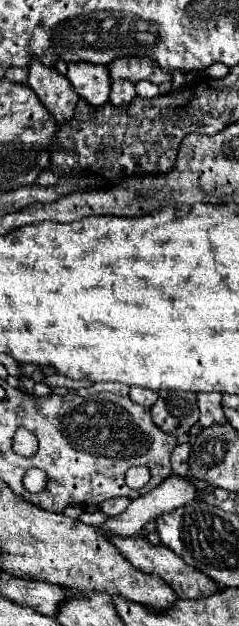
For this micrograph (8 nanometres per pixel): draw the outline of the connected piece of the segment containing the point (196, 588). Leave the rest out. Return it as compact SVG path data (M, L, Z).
M137 535L137 537L127 537L127 539L123 539L123 537L113 537L111 539L115 545L117 545L117 549L131 561L131 565L133 567L137 567L137 569L141 569L141 571L145 571L145 573L155 573L155 575L159 575L175 593L177 593L177 597L179 599L199 599L199 597L209 597L209 595L213 595L213 593L217 593L217 591L221 591L221 587L217 585L217 583L213 583L213 579L209 579L205 573L201 573L201 571L197 571L195 567L189 567L179 555L175 555L169 547L163 547L163 545L151 545L145 537L141 537L141 535Z

